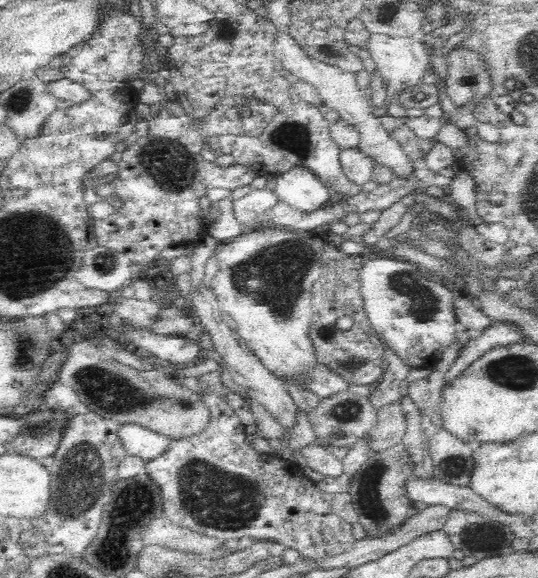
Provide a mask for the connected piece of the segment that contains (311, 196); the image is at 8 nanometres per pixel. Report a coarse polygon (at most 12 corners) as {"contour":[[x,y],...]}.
{"contour":[[304,169],[271,178],[273,198],[299,213],[331,201]]}

